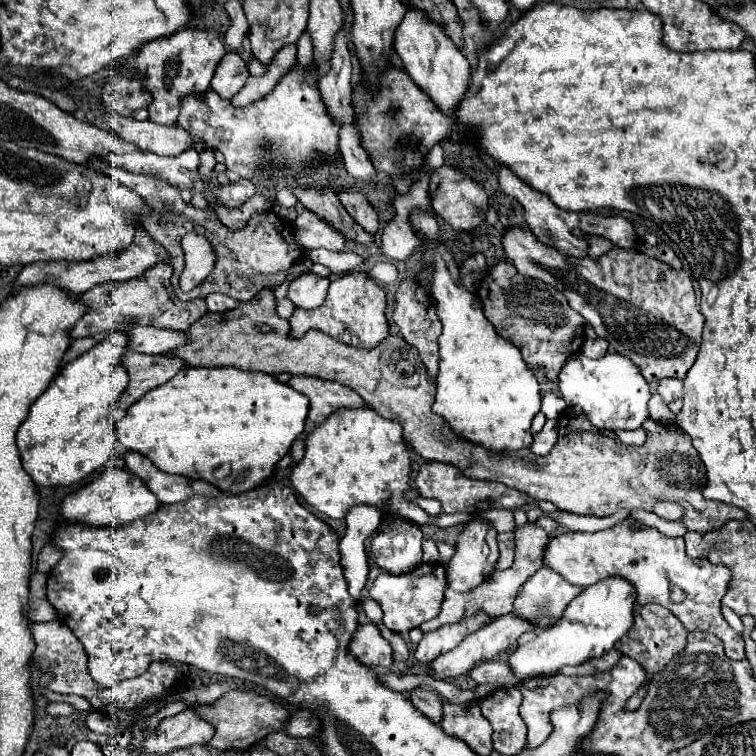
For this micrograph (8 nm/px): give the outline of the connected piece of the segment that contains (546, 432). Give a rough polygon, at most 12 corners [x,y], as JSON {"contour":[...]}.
{"contour":[[547,420],[533,436],[531,452],[547,456],[559,436],[559,422]]}

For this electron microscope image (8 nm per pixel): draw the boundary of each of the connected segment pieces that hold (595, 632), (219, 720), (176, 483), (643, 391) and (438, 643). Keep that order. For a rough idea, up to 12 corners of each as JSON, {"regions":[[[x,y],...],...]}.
{"regions":[[[607,578],[511,652],[517,684],[607,654],[635,590]],[[227,692],[197,714],[215,726],[211,746],[247,750],[289,712],[255,692]],[[127,452],[127,468],[143,478],[161,504],[191,496],[219,496],[221,490],[203,480],[171,476]],[[617,352],[571,356],[559,394],[599,430],[635,430],[651,388]],[[487,614],[465,618],[425,632],[415,658],[429,664],[455,648],[491,618]]]}

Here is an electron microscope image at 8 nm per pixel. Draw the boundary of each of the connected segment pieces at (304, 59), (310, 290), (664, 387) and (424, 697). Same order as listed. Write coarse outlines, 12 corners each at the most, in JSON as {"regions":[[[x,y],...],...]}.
{"regions":[[[303,32],[297,42],[297,64],[311,68],[313,44]],[[301,274],[287,298],[297,308],[317,308],[325,302],[329,280]],[[677,378],[659,382],[665,404],[683,398],[683,382]],[[415,688],[409,700],[431,722],[441,722],[443,702]]]}

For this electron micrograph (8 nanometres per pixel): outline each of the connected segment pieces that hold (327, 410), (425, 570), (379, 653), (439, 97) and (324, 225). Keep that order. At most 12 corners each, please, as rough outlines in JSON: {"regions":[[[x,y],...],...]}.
{"regions":[[[291,376],[309,398],[309,422],[323,424],[365,400],[339,382]],[[443,564],[381,572],[371,598],[401,634],[439,614]],[[371,622],[347,650],[365,666],[389,668],[393,650]],[[407,10],[395,52],[411,80],[455,120],[467,58],[421,10]],[[305,210],[293,222],[305,250],[341,252],[347,238],[329,222]]]}

